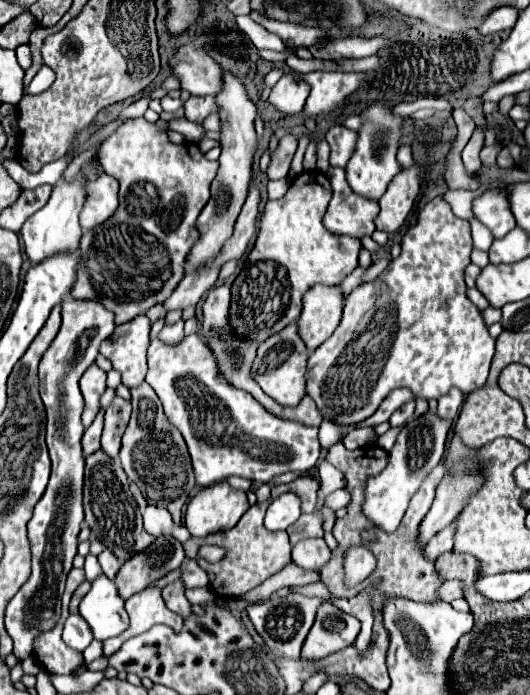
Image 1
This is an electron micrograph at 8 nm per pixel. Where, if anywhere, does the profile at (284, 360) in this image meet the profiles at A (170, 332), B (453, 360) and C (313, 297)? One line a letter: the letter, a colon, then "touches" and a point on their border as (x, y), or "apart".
A: apart
B: touches (306, 372)
C: touches (302, 338)

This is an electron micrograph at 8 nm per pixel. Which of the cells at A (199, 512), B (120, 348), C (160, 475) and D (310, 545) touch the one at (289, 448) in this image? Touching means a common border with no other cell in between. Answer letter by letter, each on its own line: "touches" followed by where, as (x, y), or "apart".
A: touches (213, 485)
B: touches (147, 360)
C: touches (174, 427)
D: apart

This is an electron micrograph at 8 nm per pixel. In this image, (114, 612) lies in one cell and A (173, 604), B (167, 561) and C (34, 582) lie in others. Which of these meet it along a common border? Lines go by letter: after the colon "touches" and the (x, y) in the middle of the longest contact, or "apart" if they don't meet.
A: apart
B: touches (118, 591)
C: apart

